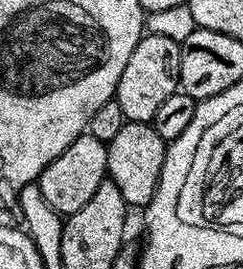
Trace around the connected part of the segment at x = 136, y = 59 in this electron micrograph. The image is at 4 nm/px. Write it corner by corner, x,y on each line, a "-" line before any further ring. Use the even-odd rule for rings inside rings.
146,33
135,44
135,52
123,67
123,76
119,76
119,84
115,101
119,108
123,108
126,122
152,123
155,112
172,96
178,93
181,81
179,80
179,60
181,59
181,43
167,40
167,36
155,36

